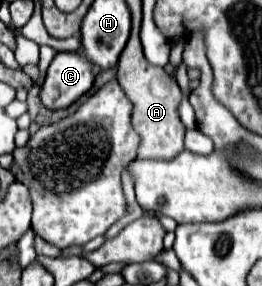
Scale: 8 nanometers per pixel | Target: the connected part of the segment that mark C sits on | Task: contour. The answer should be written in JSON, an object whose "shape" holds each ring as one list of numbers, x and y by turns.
{"shape":[[58,53,40,87,40,101,50,111,66,109,80,99,92,83,94,71,82,53]]}

